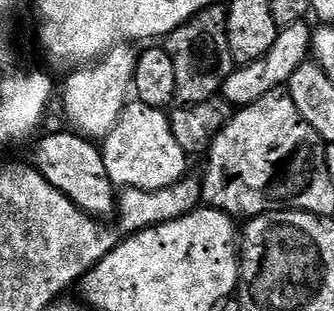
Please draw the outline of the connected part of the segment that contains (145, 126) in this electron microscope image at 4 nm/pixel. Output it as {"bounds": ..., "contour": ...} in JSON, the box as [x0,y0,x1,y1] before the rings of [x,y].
{"bounds":[102,100,189,190],"contour":[[[132,100],[125,105],[120,119],[102,139],[106,172],[113,184],[134,190],[165,190],[189,173],[189,155],[174,140],[170,117],[164,110]]]}

